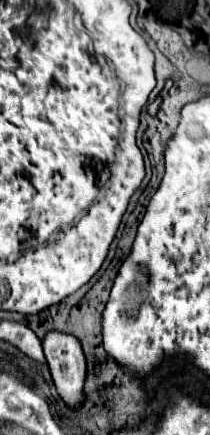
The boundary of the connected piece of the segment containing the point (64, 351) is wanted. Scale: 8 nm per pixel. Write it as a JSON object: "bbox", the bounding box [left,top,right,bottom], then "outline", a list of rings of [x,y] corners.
{"bbox":[43,330,85,406],"outline":[[[49,330],[43,338],[43,352],[59,396],[69,406],[77,406],[83,400],[85,380],[85,356],[81,342],[71,334]]]}

